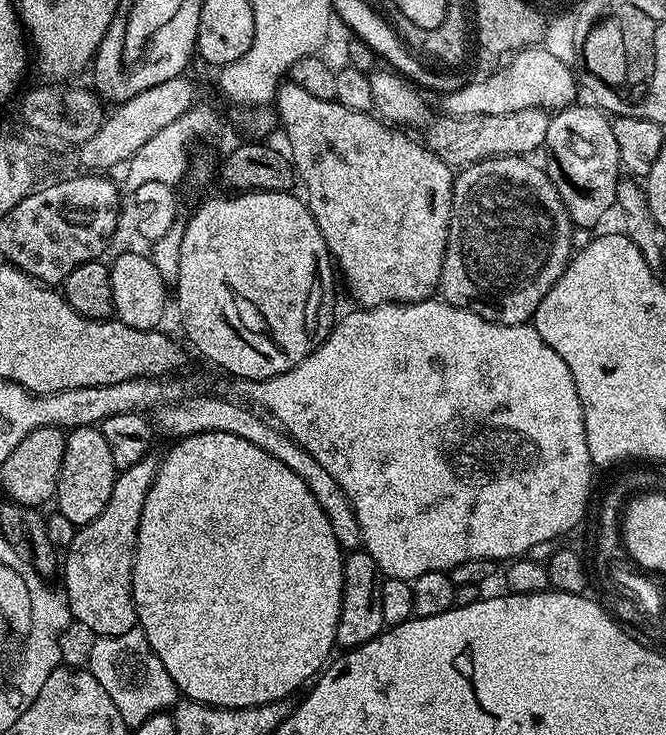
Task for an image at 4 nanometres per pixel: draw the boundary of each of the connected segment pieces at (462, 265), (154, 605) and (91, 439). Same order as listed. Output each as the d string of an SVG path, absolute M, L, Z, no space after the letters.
M495 155L485 160L469 164L461 171L452 182L452 209L450 210L450 226L448 227L448 241L446 242L446 254L442 262L442 274L440 275L439 295L445 304L452 304L455 308L465 308L467 312L478 314L483 320L489 320L495 324L527 324L533 319L546 294L554 286L554 282L560 280L560 276L568 270L568 261L574 255L572 248L572 232L574 225L568 216L568 207L562 202L562 198L556 189L551 175L544 172L536 164L531 164L531 159L523 155Z
M203 432L177 439L173 444L176 445L165 454L164 460L162 456L159 461L138 526L136 557L132 563L132 601L136 607L138 628L144 632L151 650L162 660L181 697L215 708L253 708L259 704L287 701L291 692L300 687L303 689L329 663L332 648L337 647L345 553L338 538L334 538L334 530L330 530L326 514L322 514L322 506L314 502L314 494L310 494L306 482L302 482L290 466L254 446L254 442L246 442L246 438L234 434Z
M99 427L73 428L64 438L64 457L62 458L62 470L58 474L58 486L54 504L58 512L65 515L74 525L89 524L106 510L106 502L110 502L110 494L114 490L114 482L118 475L118 469L114 466L114 457L110 455L110 446L106 446L106 438L100 433Z

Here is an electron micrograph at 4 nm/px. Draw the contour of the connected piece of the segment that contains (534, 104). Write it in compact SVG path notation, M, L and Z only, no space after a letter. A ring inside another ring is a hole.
M520 50L506 63L508 64L504 68L499 67L485 75L488 77L468 82L476 96L468 92L464 100L468 100L468 108L472 108L475 114L506 115L530 108L559 110L569 107L577 99L578 80L573 69L555 58L548 50Z

